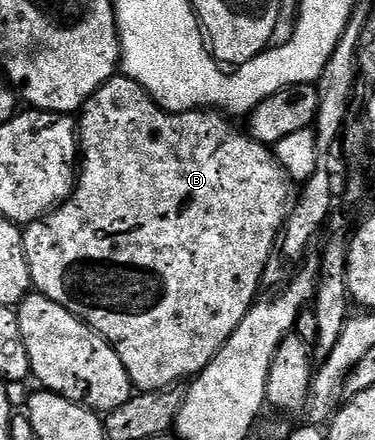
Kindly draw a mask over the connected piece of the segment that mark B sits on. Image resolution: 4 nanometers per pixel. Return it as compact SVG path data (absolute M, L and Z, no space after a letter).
M115 74L99 92L92 94L82 105L77 117L80 175L74 185L73 194L39 220L25 225L22 233L31 285L41 295L64 306L72 315L84 321L92 331L100 333L116 350L116 354L120 354L120 362L124 362L124 370L128 370L130 383L138 392L173 389L181 380L189 381L209 366L214 355L224 346L224 342L228 342L236 326L240 326L250 307L259 299L258 288L263 287L264 266L286 220L288 205L292 200L292 184L285 170L280 167L267 145L256 142L243 129L241 132L240 129L233 128L225 119L229 120L218 110L167 112L135 80L125 74Z

